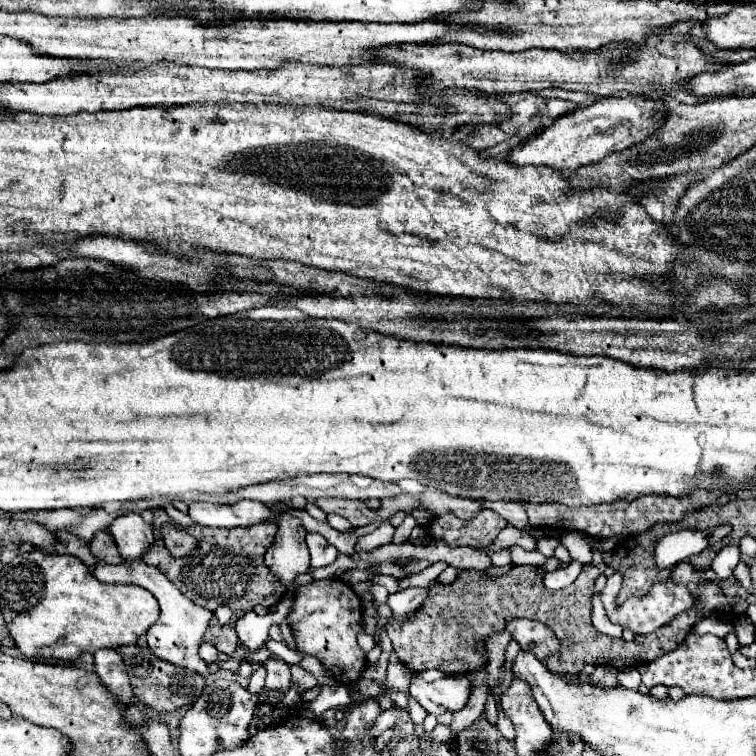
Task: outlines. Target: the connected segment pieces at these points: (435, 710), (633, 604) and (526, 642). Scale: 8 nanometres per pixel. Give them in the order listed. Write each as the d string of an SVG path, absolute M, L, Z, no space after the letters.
M450 675L434 683L426 683L424 679L414 677L414 683L410 683L410 695L430 715L442 715L446 711L456 713L464 709L468 703L470 691L472 687L466 675Z
M674 581L656 583L644 597L630 597L618 607L618 615L628 615L632 633L652 633L674 619L674 605L692 605L692 593Z
M514 619L506 625L506 629L520 643L522 651L534 653L536 657L540 657L540 661L544 661L550 653L554 653L554 655L560 653L560 645L558 645L556 635L552 633L552 629L548 629L540 621Z

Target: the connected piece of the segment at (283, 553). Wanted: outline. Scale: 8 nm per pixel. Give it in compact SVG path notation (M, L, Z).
M286 511L280 515L280 521L276 521L276 525L278 533L266 553L266 565L292 593L292 577L308 569L308 547L304 543L306 529L298 517L292 517Z

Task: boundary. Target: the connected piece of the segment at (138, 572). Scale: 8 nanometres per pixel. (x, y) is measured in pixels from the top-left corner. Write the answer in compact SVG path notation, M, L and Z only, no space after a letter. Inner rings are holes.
M96 561L92 567L92 575L102 581L102 583L126 583L126 585L138 585L138 587L144 587L148 589L156 601L160 603L160 617L156 621L156 625L152 625L146 633L148 637L148 647L152 649L152 653L156 653L156 657L164 659L164 661L172 661L174 665L180 665L180 667L186 667L190 671L196 671L200 675L208 675L208 667L206 663L200 659L198 655L198 647L202 643L202 635L206 633L208 629L208 623L212 619L212 613L204 607L198 607L194 605L188 597L184 597L184 593L180 593L170 581L168 577L164 577L164 573L160 573L160 569L156 567L150 567L146 565L144 561L124 561L124 563L118 563L118 565L110 565L110 563L104 563L104 561Z

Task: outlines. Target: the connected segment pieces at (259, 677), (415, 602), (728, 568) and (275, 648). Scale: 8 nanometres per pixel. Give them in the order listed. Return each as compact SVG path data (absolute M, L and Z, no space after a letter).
M260 665L260 667L254 671L254 675L250 677L248 691L250 691L252 695L258 695L258 693L262 691L262 687L264 687L264 677L266 677L266 669L264 669L264 665Z
M410 587L404 591L398 591L394 595L388 597L388 607L392 609L392 615L396 619L406 619L408 615L412 615L428 597L428 589L418 589L418 587Z
M726 545L716 553L716 557L712 561L712 571L716 573L718 579L728 579L728 577L732 577L732 571L738 565L738 561L740 561L738 547Z
M271 638L264 643L264 647L268 647L268 650L276 654L282 660L287 662L288 664L299 664L302 660L302 656L294 650L289 649L282 642L275 641Z

